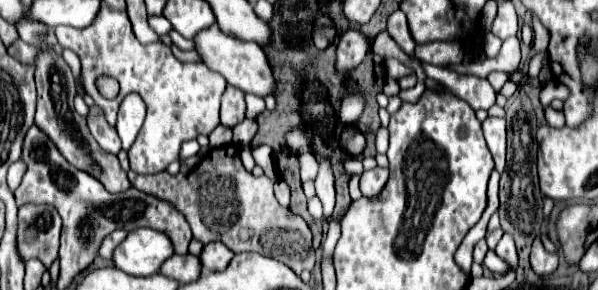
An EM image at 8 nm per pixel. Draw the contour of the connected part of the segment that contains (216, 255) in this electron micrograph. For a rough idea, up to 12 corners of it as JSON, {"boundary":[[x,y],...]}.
{"boundary":[[216,241],[204,245],[200,261],[208,271],[224,271],[234,253]]}

